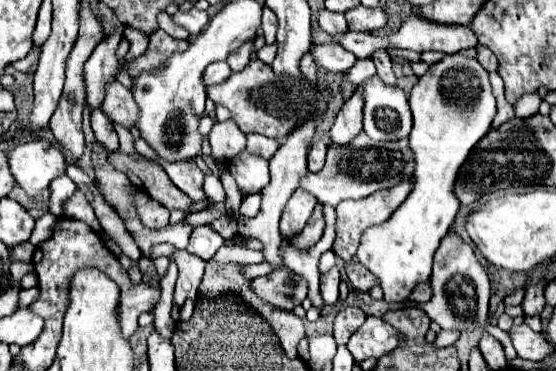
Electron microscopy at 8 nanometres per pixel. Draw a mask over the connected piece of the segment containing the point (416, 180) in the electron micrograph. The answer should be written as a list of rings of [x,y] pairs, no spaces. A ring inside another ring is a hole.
[[[460,53],[444,55],[442,61],[430,65],[412,87],[408,101],[414,115],[410,133],[410,147],[416,159],[412,175],[414,189],[388,221],[380,227],[368,227],[362,233],[356,255],[358,261],[380,279],[384,301],[388,303],[406,301],[416,283],[430,279],[432,257],[460,209],[452,191],[458,169],[470,149],[488,133],[496,115],[496,99],[488,71],[476,59]]]

